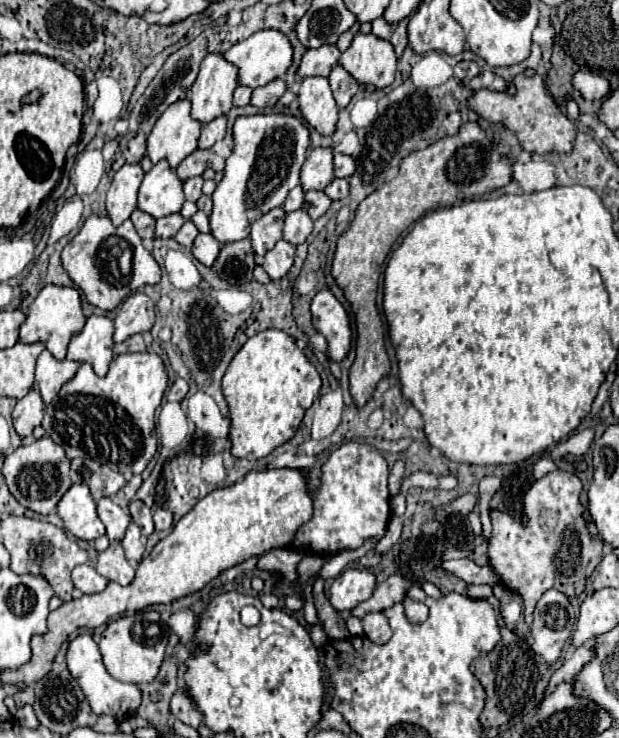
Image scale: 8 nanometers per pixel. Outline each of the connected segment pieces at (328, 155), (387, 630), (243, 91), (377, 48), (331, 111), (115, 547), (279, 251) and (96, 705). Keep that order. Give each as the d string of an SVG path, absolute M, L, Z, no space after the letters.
M317 148L307 154L305 164L301 166L301 186L309 190L325 190L333 180L333 150Z
M371 612L361 618L365 636L375 644L385 644L391 638L391 626L383 612Z
M237 86L233 94L233 106L247 106L251 100L251 92L253 90L247 90L247 86Z
M357 32L353 44L341 54L339 66L343 66L359 84L383 90L395 80L397 58L389 40Z
M311 76L299 82L297 90L299 112L305 122L313 126L321 136L331 136L337 130L337 106L327 78Z
M119 542L111 544L105 552L99 554L95 568L101 576L105 576L107 580L117 582L121 586L129 586L135 578L135 568L127 562L123 546Z
M279 240L275 248L265 254L263 270L269 274L271 280L281 280L293 266L293 258L295 258L295 246L291 246L285 240Z
M79 634L75 640L71 640L69 650L67 650L67 666L71 676L79 682L81 690L85 692L91 708L95 710L95 714L109 714L117 720L123 720L127 714L135 712L141 704L141 690L137 684L127 684L127 682L119 682L117 678L113 678L101 658L99 648L95 646L91 634Z

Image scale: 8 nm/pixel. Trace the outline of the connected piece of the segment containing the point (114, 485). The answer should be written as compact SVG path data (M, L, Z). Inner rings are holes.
M107 466L93 472L91 478L89 478L89 488L91 488L91 494L93 494L95 502L105 498L105 496L117 494L123 486L125 486L125 478L119 472L113 472Z

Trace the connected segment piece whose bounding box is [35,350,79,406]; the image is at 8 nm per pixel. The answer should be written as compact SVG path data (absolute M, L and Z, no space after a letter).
M43 350L43 354L37 360L35 378L37 378L37 388L45 406L49 406L51 400L59 394L61 386L75 376L77 368L79 368L79 362L71 362L71 360L59 362L51 356L51 352Z

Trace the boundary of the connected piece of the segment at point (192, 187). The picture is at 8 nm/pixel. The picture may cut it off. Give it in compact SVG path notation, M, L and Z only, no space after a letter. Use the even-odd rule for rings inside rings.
M201 176L189 178L189 180L183 184L185 200L189 200L189 202L197 202L197 200L199 200L199 196L203 194L203 192L201 192L201 186L203 186L203 178L201 178Z

